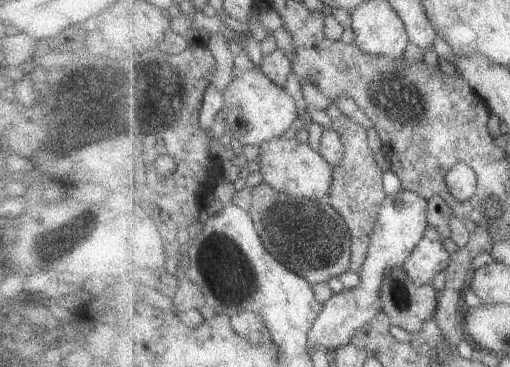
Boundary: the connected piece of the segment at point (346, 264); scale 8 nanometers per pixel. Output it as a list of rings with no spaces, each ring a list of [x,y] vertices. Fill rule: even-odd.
[[[267,183],[260,184],[255,188],[246,186],[242,190],[234,192],[232,203],[251,215],[264,247],[276,259],[284,262],[283,266],[286,266],[290,271],[294,270],[296,275],[304,278],[304,281],[310,282],[312,285],[324,283],[350,270],[351,232],[345,219],[327,203],[286,195],[272,189]]]

